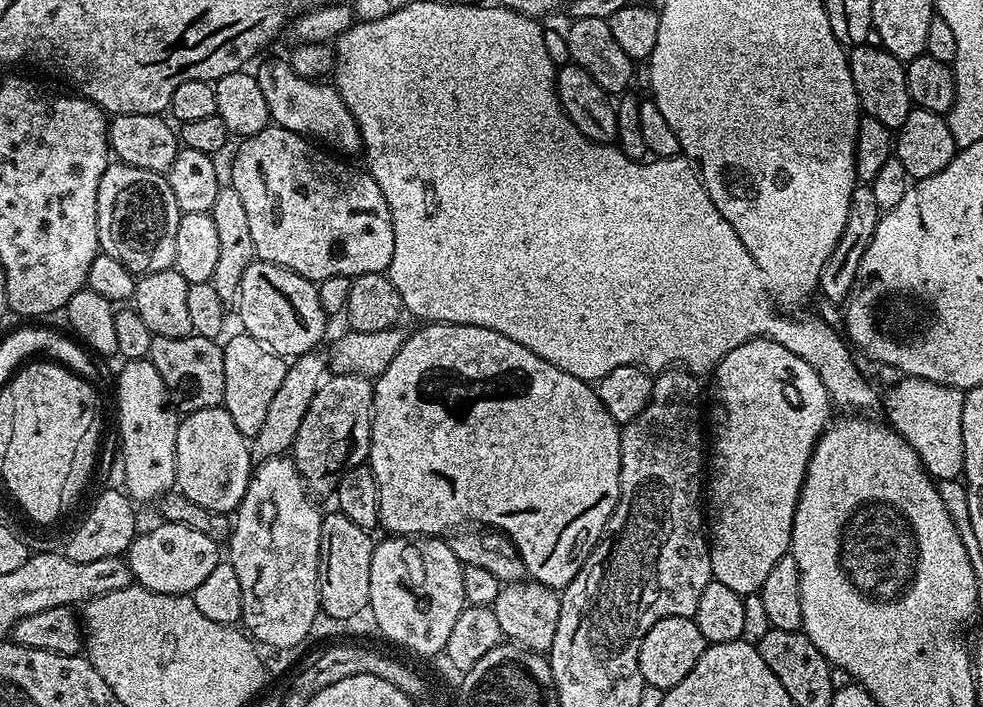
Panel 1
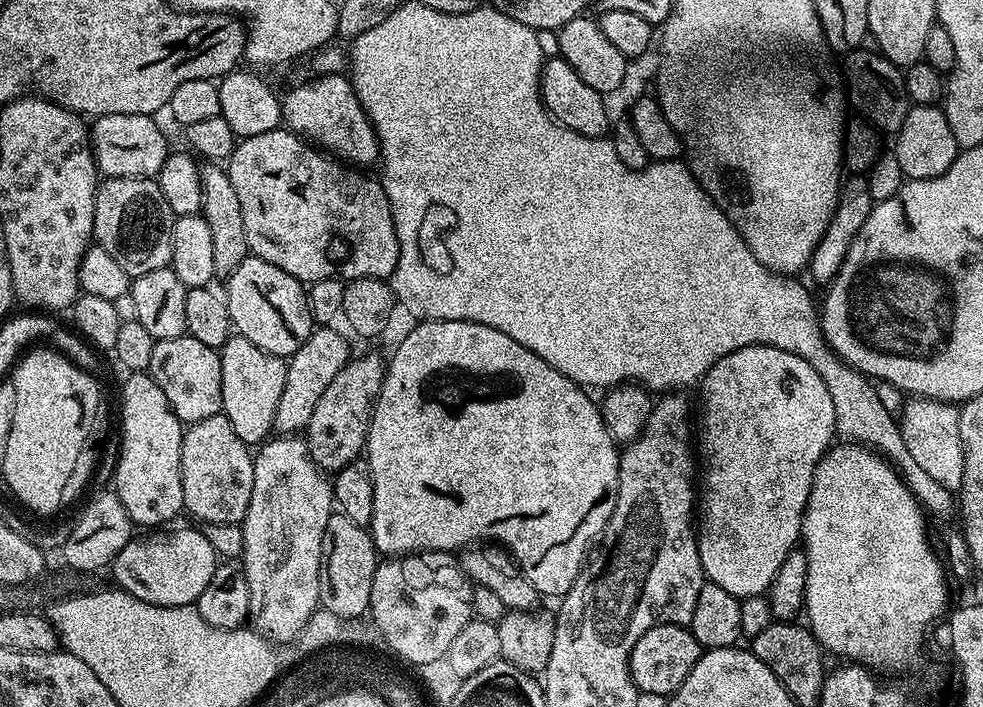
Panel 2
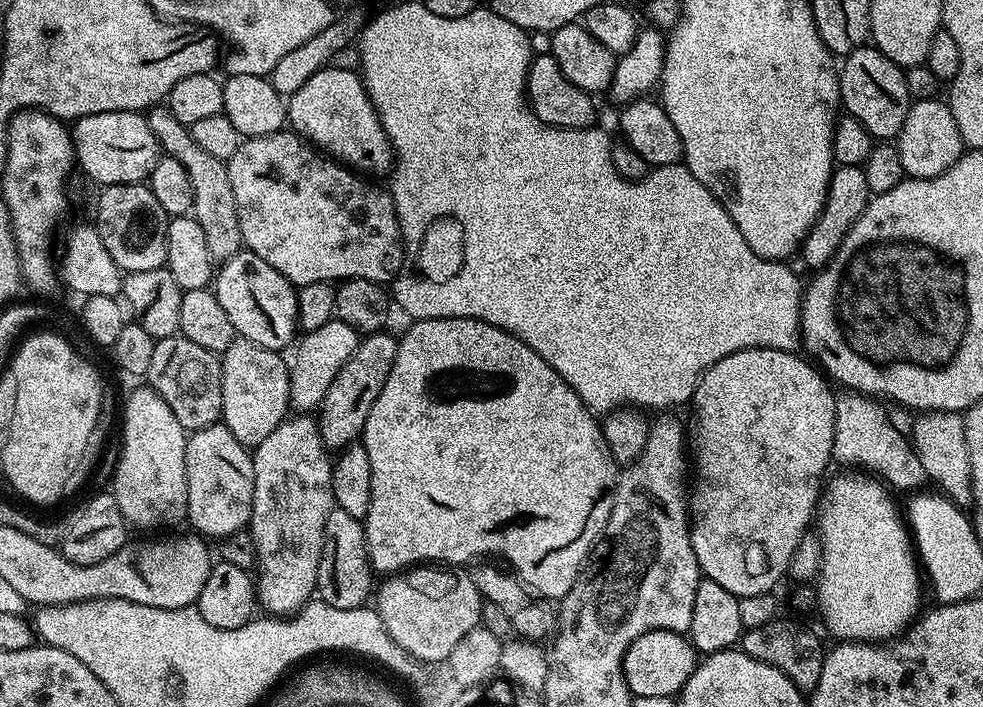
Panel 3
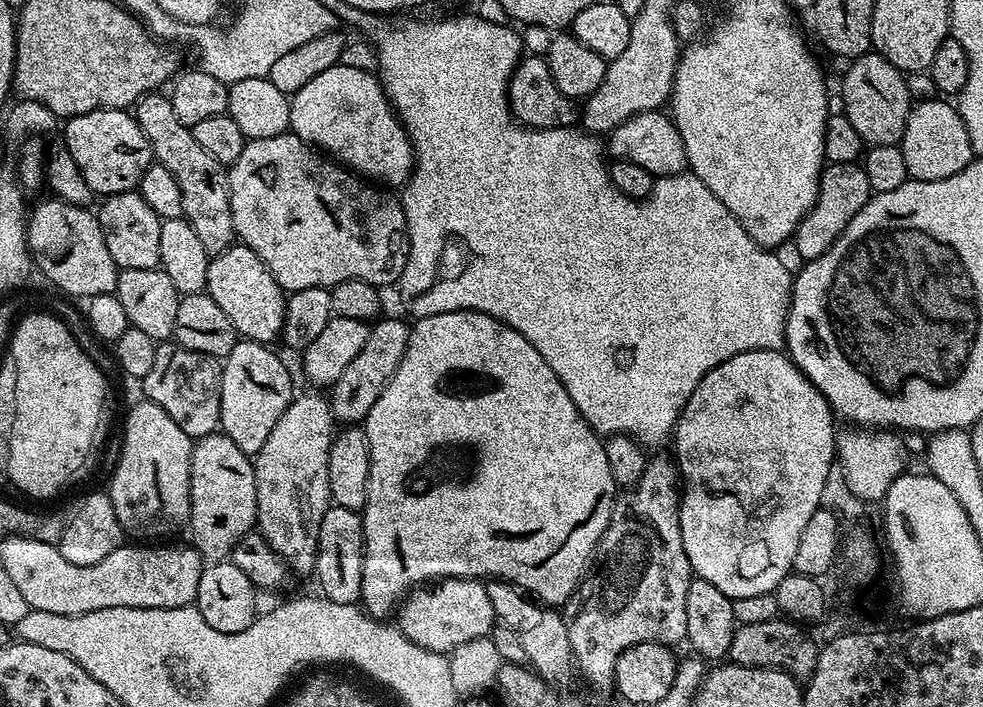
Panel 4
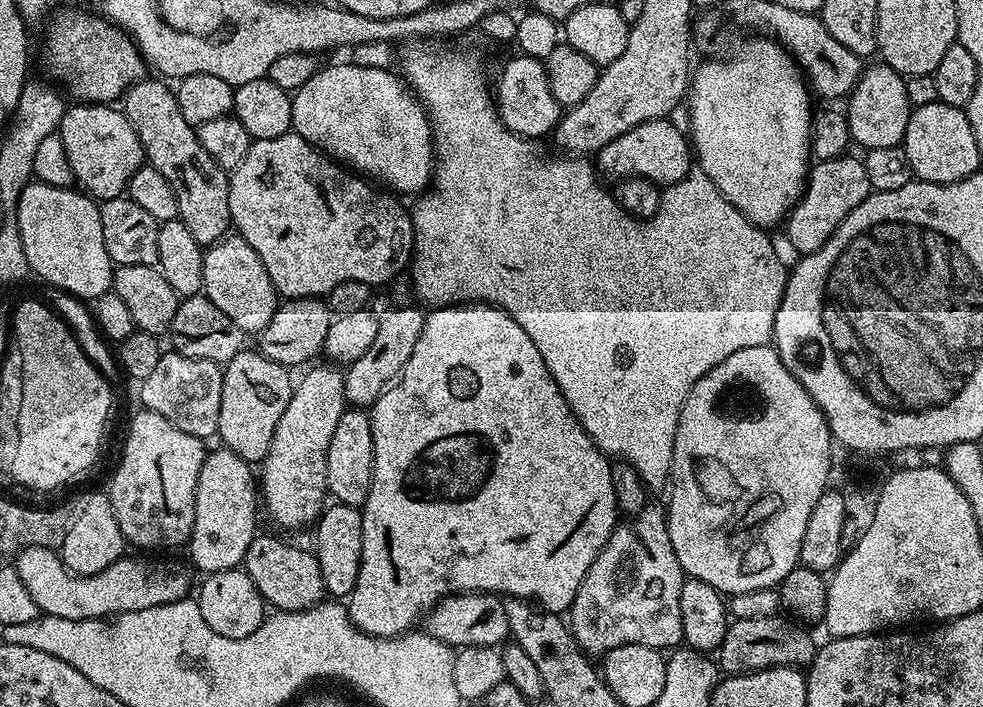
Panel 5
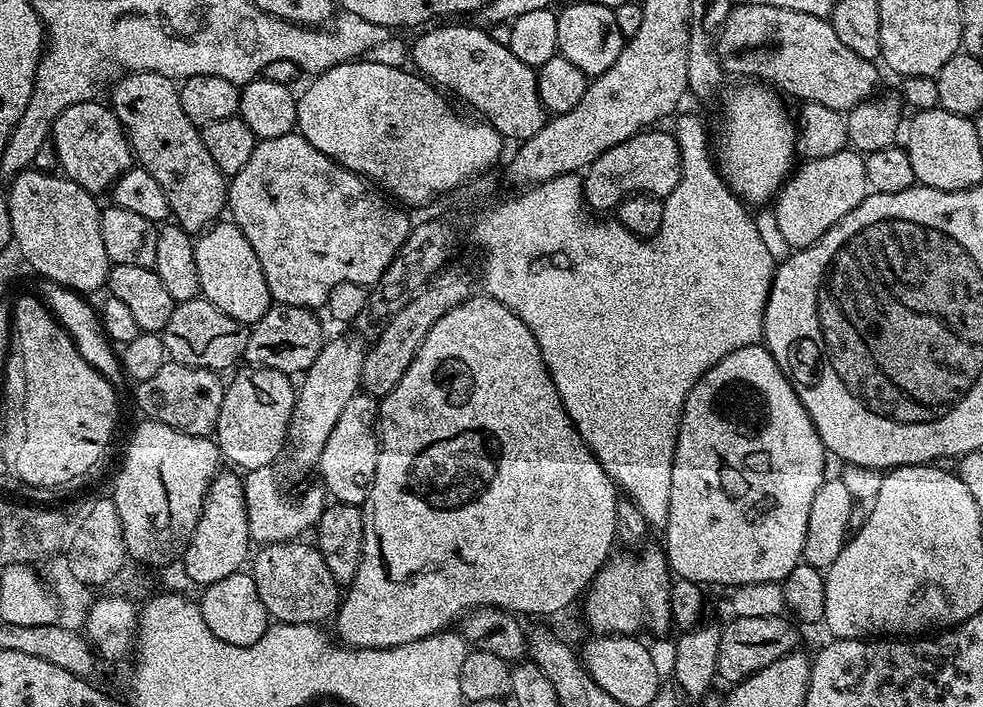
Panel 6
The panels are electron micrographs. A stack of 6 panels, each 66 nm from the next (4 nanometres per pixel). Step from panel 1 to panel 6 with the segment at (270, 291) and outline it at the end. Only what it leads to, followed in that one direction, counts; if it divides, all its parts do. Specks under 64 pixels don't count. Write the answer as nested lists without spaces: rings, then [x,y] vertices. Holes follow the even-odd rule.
[[[217,222],[195,237],[200,290],[203,299],[218,306],[222,314],[230,314],[230,318],[234,318],[238,323],[251,326],[259,322],[262,314],[266,314],[266,310],[272,307],[274,301],[268,289],[266,274],[262,274],[262,262],[258,262],[258,254],[254,254],[254,246],[246,242],[246,234],[242,234],[242,230],[234,222],[224,223]]]

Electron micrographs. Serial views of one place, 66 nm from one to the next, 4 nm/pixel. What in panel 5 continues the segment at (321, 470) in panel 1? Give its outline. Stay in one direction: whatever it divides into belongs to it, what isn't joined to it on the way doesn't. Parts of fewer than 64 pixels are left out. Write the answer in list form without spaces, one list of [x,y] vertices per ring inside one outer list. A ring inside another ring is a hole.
[[[419,307],[416,308],[396,308],[393,312],[384,312],[380,316],[374,342],[360,358],[349,363],[344,372],[344,398],[349,405],[360,410],[371,409],[376,399],[388,391],[393,381],[399,377],[410,354],[414,354],[414,342],[418,342],[418,334],[422,334],[425,313]]]

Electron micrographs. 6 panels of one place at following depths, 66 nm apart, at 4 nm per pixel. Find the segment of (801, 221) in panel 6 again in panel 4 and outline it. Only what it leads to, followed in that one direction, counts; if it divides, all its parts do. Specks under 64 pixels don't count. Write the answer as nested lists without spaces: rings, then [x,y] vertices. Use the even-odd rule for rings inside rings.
[[[828,164],[820,174],[818,196],[814,206],[802,218],[796,227],[794,245],[801,261],[807,262],[818,258],[822,253],[832,247],[832,243],[840,237],[842,230],[850,226],[850,218],[866,206],[869,196],[873,195],[870,178],[866,178],[863,167],[854,164]]]

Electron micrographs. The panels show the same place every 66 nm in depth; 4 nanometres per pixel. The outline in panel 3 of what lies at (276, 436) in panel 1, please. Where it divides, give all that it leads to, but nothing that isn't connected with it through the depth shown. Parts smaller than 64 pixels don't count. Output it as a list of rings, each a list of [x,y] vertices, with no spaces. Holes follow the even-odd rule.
[[[333,318],[319,330],[305,333],[299,341],[296,358],[291,361],[289,372],[290,380],[290,406],[300,414],[308,414],[319,409],[325,400],[326,391],[337,377],[339,370],[355,354],[360,341],[360,334],[352,327]]]

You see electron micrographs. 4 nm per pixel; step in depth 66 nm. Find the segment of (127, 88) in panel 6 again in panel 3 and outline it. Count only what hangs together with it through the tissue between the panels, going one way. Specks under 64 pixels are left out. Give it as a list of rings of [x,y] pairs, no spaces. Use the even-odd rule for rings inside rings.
[[[157,106],[151,109],[147,113],[147,118],[150,130],[160,144],[161,149],[167,155],[178,158],[178,162],[182,162],[192,187],[191,215],[196,217],[198,226],[202,226],[202,230],[206,234],[206,247],[210,249],[210,258],[217,265],[224,265],[244,248],[242,226],[238,226],[238,206],[234,202],[234,186],[230,186],[230,174],[228,173],[227,163],[218,158],[213,158],[210,154],[206,154],[206,150],[202,150],[202,146],[198,146],[198,142],[194,142],[189,125],[178,122],[178,118],[172,116],[172,112],[167,106]]]

